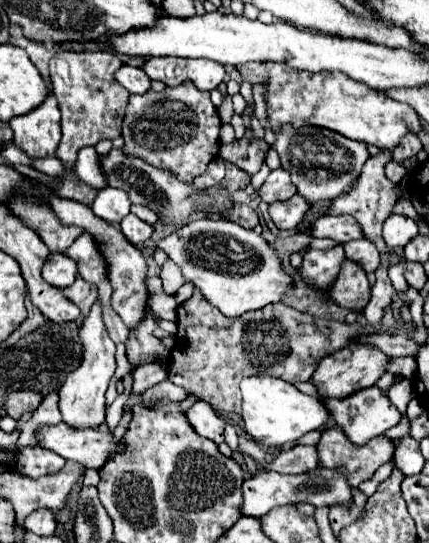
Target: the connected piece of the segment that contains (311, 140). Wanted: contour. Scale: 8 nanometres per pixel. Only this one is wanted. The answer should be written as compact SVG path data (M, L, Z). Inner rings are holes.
M285 129L285 133L277 133L275 149L281 155L281 165L293 175L297 193L309 197L313 203L339 197L339 193L357 179L369 159L365 143L349 141L339 133L329 133L329 129Z

